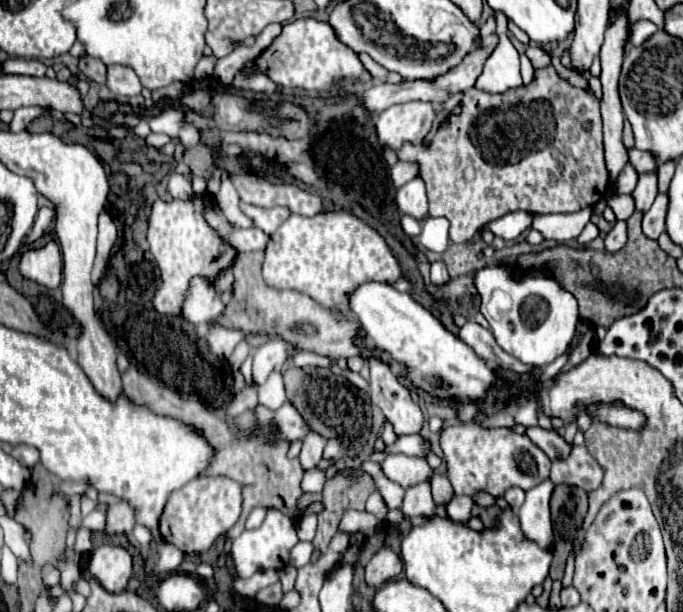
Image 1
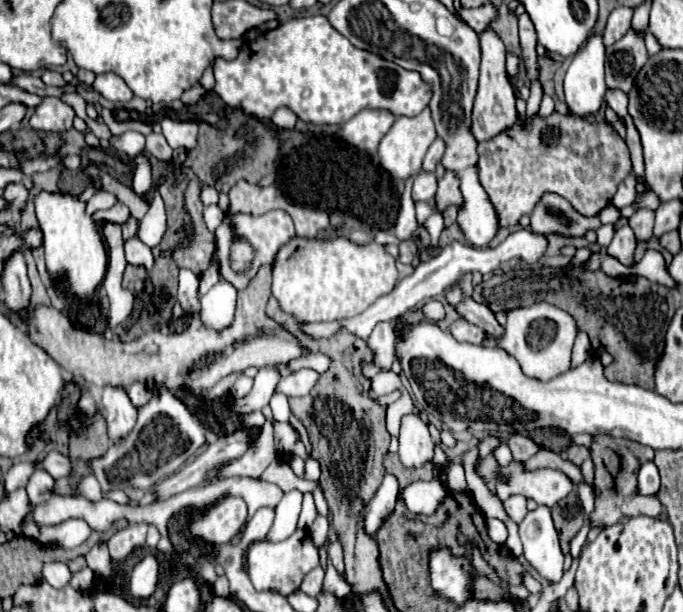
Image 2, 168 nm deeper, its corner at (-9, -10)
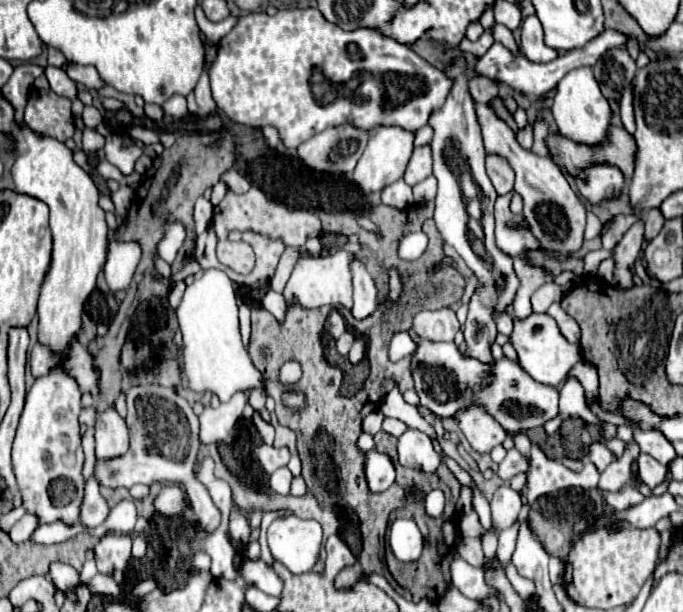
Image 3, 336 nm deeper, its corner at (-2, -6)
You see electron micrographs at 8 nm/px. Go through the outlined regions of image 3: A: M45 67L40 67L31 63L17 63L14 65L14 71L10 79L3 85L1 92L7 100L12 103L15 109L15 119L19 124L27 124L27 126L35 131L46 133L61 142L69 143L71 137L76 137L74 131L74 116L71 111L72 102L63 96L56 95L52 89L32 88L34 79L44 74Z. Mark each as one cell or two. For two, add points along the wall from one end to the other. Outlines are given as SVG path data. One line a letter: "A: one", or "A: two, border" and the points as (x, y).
A: two, border (33, 89), (29, 93), (23, 109), (24, 123)

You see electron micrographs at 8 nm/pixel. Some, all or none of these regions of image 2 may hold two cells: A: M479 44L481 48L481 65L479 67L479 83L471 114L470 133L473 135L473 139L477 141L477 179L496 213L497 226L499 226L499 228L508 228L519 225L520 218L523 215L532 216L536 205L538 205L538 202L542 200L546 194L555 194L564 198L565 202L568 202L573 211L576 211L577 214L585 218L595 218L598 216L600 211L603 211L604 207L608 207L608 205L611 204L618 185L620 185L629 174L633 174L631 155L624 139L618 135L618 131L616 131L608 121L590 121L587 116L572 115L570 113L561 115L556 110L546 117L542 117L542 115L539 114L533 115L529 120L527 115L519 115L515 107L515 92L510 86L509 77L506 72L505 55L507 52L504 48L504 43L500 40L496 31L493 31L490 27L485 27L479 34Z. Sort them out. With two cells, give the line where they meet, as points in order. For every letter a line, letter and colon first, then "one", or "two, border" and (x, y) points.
A: two, border (519, 115), (510, 126), (505, 127), (487, 139), (477, 142)

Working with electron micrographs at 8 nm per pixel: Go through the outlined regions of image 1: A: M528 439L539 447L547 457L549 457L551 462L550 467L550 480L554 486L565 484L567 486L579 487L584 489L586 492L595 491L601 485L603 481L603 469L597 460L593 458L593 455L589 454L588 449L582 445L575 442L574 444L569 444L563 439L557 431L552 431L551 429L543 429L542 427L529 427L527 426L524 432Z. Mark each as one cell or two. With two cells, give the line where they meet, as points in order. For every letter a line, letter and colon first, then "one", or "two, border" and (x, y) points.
A: two, border (572, 444), (566, 456), (552, 460)

